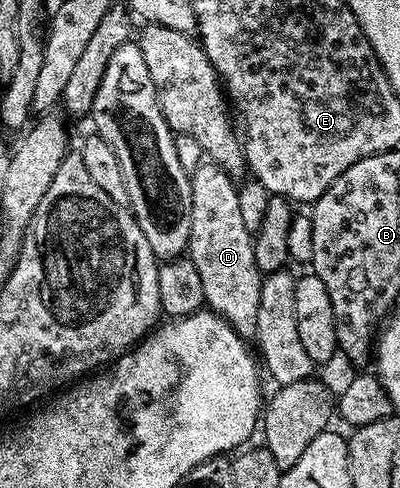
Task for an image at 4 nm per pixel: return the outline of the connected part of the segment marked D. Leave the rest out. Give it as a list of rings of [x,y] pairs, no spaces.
[[[204,161],[190,177],[192,185],[192,233],[188,257],[196,265],[200,273],[200,282],[204,284],[205,306],[215,311],[236,334],[250,341],[256,333],[256,313],[260,313],[260,289],[262,288],[263,272],[259,271],[254,256],[254,235],[244,229],[244,216],[240,214],[240,197],[235,180],[213,161]]]

